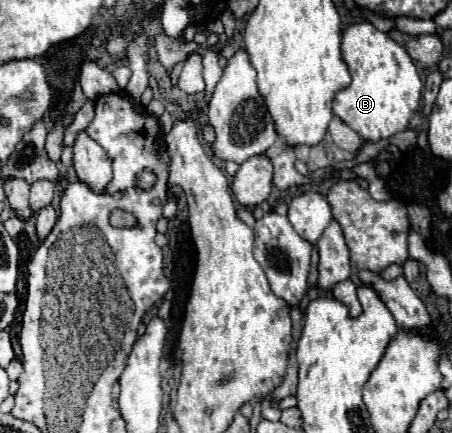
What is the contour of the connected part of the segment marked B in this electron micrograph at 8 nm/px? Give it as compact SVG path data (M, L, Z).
M369 21L353 23L343 33L343 59L351 73L351 83L333 99L333 113L355 129L365 141L389 139L405 131L409 119L419 109L423 83L407 49L395 43L387 33L373 27Z

